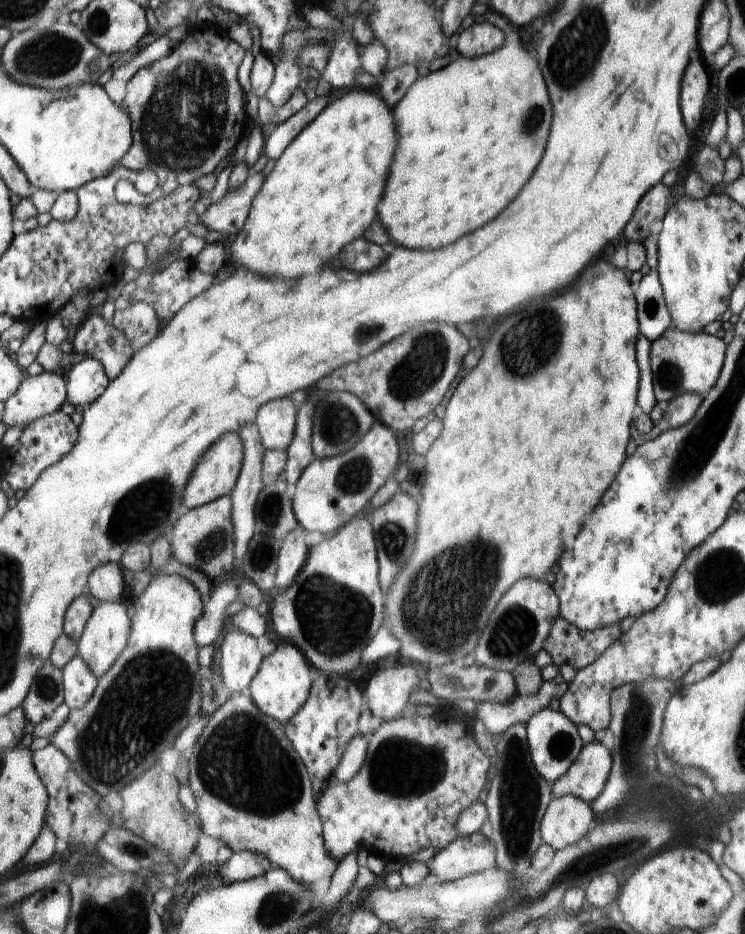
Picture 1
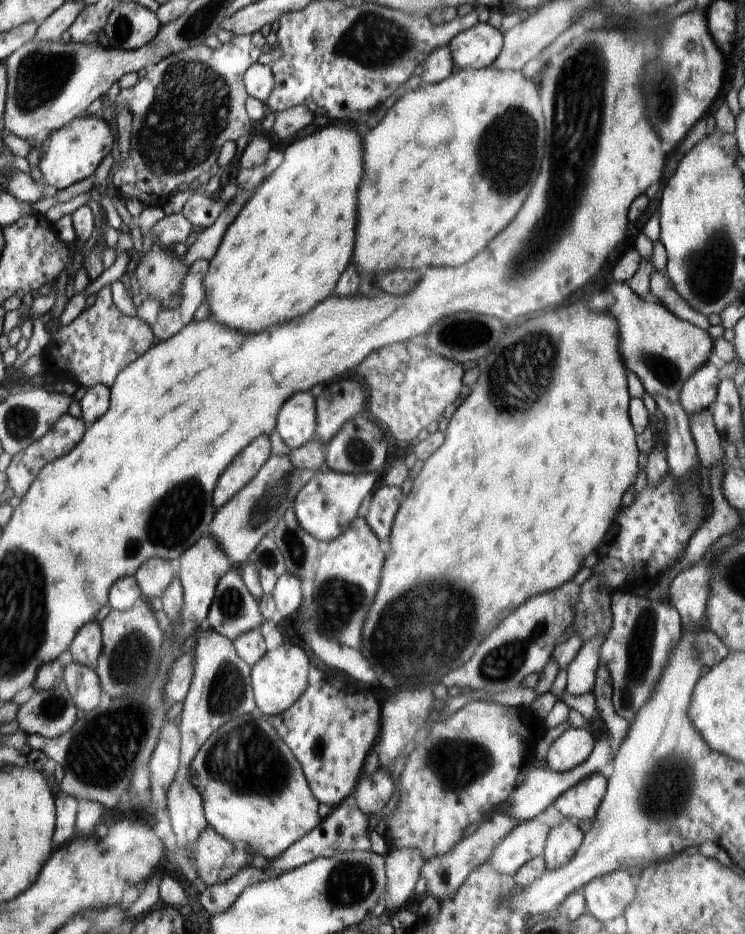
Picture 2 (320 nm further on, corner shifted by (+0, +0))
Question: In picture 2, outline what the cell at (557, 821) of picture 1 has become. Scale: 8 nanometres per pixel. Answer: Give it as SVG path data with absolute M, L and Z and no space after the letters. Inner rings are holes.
M573 820L550 828L543 854L547 870L564 866L580 848L583 836L584 833Z

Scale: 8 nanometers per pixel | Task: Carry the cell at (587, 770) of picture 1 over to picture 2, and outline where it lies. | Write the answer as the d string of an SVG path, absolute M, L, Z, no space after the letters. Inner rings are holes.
M592 773L555 800L555 808L568 820L594 820L607 789L607 778Z

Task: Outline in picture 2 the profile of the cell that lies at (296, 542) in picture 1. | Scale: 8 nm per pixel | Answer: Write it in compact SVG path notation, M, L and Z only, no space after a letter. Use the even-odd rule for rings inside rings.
M285 572L278 577L272 596L277 608L277 616L292 616L294 612L302 610L302 589L300 588L301 580Z

